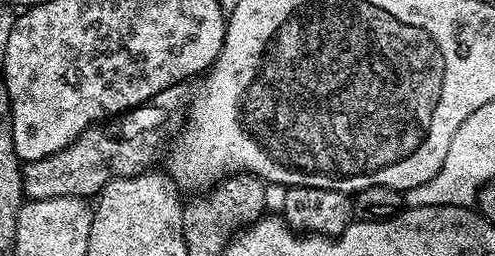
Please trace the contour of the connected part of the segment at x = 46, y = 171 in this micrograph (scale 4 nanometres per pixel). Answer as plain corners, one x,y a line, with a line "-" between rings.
186,83
169,86
144,104
138,104
128,112
91,125
69,146
57,150
55,154
49,154
40,160
26,161
22,165
24,197
27,200
65,196
95,198
116,176
133,176
154,165
151,163
154,162
155,155
164,151
169,137
184,119
189,103
187,87

